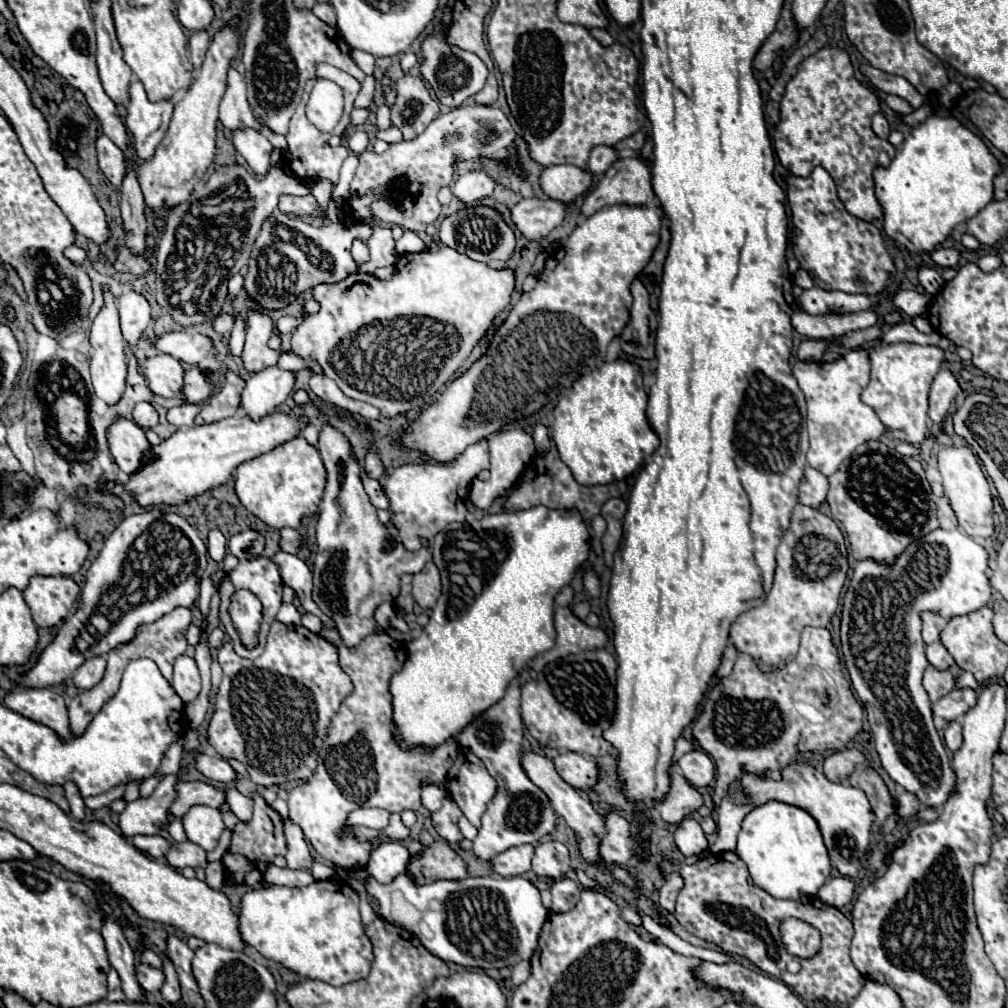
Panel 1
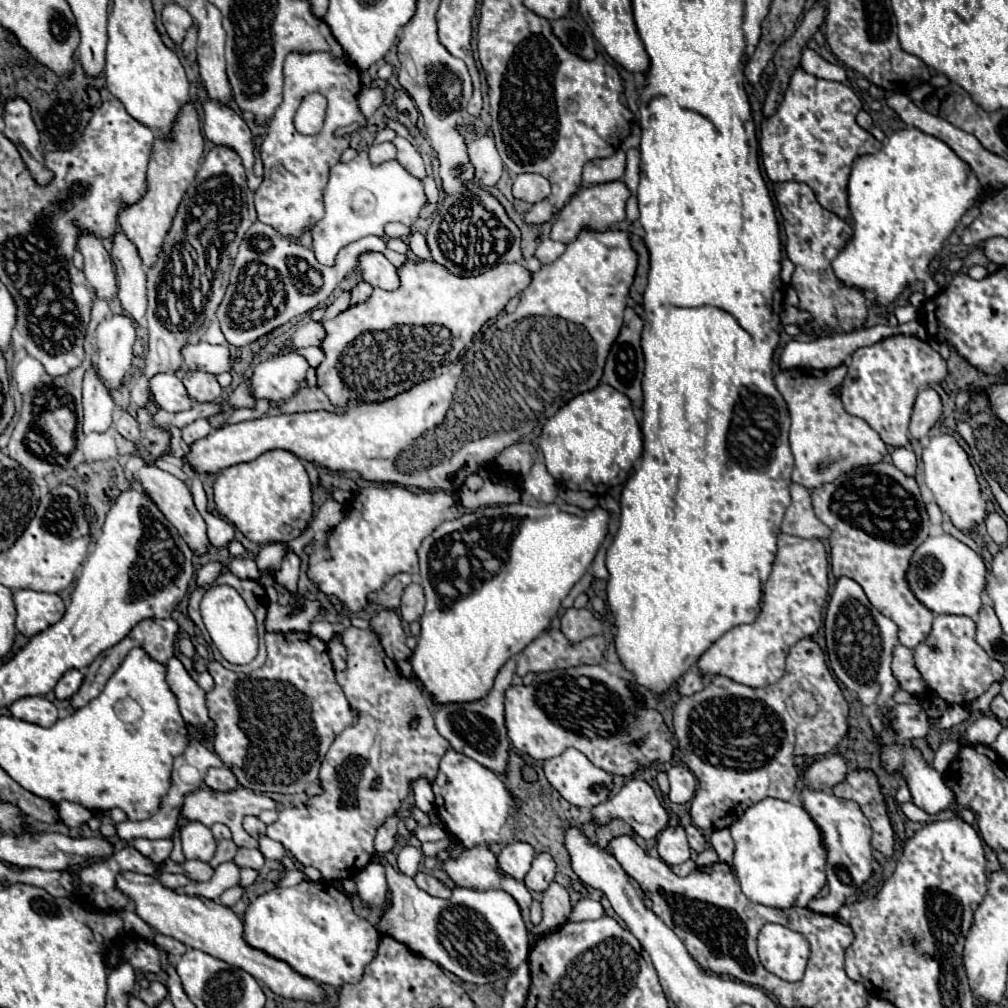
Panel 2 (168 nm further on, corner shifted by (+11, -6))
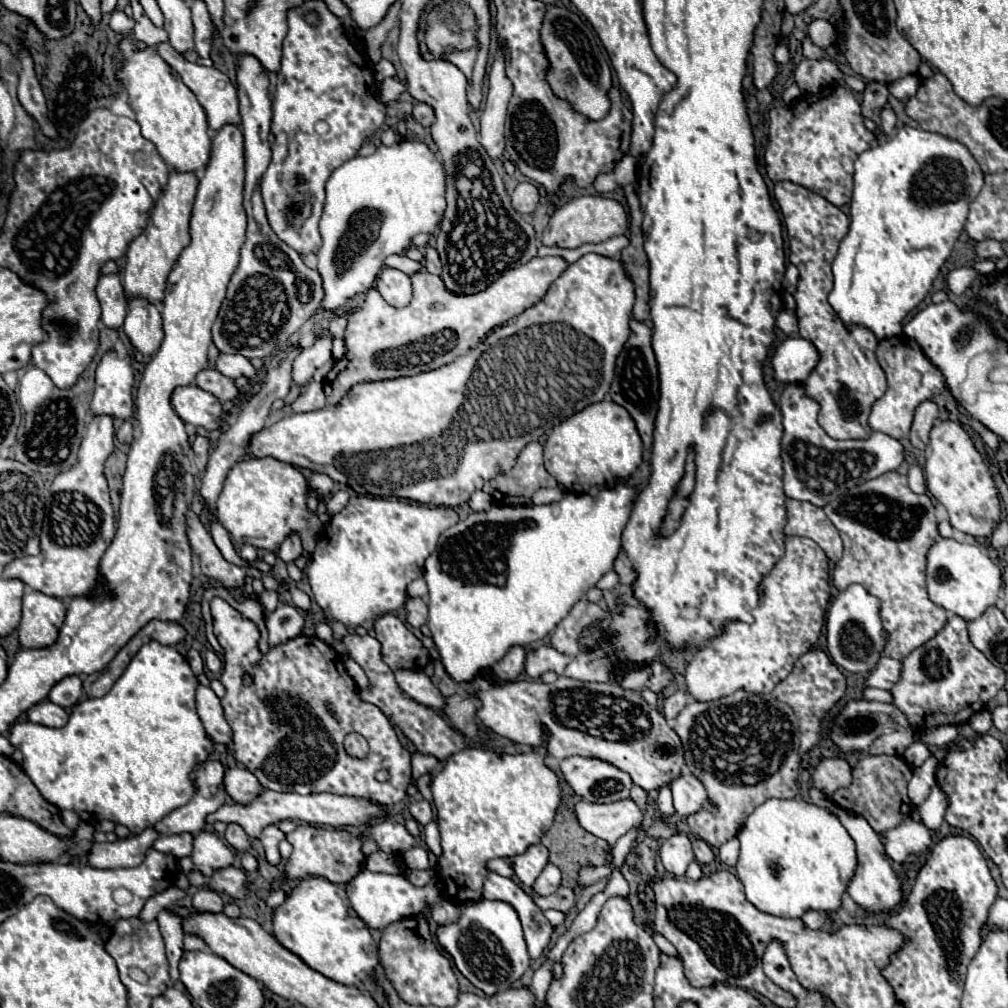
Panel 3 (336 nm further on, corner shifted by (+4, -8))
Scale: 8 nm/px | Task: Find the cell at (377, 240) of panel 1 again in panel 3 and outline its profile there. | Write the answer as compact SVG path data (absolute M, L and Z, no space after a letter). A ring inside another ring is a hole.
M384 266L382 272L378 274L376 280L376 288L380 290L380 294L384 296L384 300L392 306L406 306L412 300L412 284L410 284L410 276L396 270L396 268L388 268Z

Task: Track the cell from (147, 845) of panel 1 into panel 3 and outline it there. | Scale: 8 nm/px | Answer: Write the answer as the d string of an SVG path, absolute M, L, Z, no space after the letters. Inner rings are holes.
M178 834L178 836L160 836L156 838L156 842L152 844L154 850L164 852L164 854L172 854L174 858L182 858L182 856L190 856L192 852L192 834Z

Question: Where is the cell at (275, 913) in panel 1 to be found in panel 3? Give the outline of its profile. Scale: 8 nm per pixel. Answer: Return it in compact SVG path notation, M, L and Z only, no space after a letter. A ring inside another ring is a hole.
M310 876L304 878L274 910L272 934L312 970L334 982L360 986L366 978L370 978L374 966L380 962L380 954L366 924L358 916L350 914L350 910L350 902L346 900L346 890L342 886L332 884L326 878Z

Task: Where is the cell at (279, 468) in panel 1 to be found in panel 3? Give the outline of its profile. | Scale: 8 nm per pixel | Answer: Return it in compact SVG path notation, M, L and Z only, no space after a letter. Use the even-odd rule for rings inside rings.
M246 458L230 468L216 502L216 518L238 542L274 550L282 540L286 540L286 536L290 536L290 532L298 532L298 536L302 536L304 550L314 552L316 538L323 530L320 527L327 518L323 516L320 520L320 515L308 508L306 498L306 478L298 468L276 458Z

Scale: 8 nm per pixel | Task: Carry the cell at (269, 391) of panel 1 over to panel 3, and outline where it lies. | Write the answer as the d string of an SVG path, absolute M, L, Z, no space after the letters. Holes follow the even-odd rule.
M332 336L320 338L316 340L314 346L304 348L292 364L292 380L296 386L304 386L312 380L312 374L316 368L320 368L322 364L326 364L328 360L332 360Z

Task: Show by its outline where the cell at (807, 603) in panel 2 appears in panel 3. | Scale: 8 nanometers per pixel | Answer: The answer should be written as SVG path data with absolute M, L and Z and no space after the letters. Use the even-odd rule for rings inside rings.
M788 536L786 556L774 566L774 570L764 580L762 588L764 588L764 598L758 610L754 612L754 624L730 622L724 628L724 634L714 638L708 648L694 652L690 664L686 666L686 690L696 700L716 700L736 690L770 694L774 686L792 672L794 662L818 642L824 626L826 606L830 600L830 566L826 552L814 540Z

